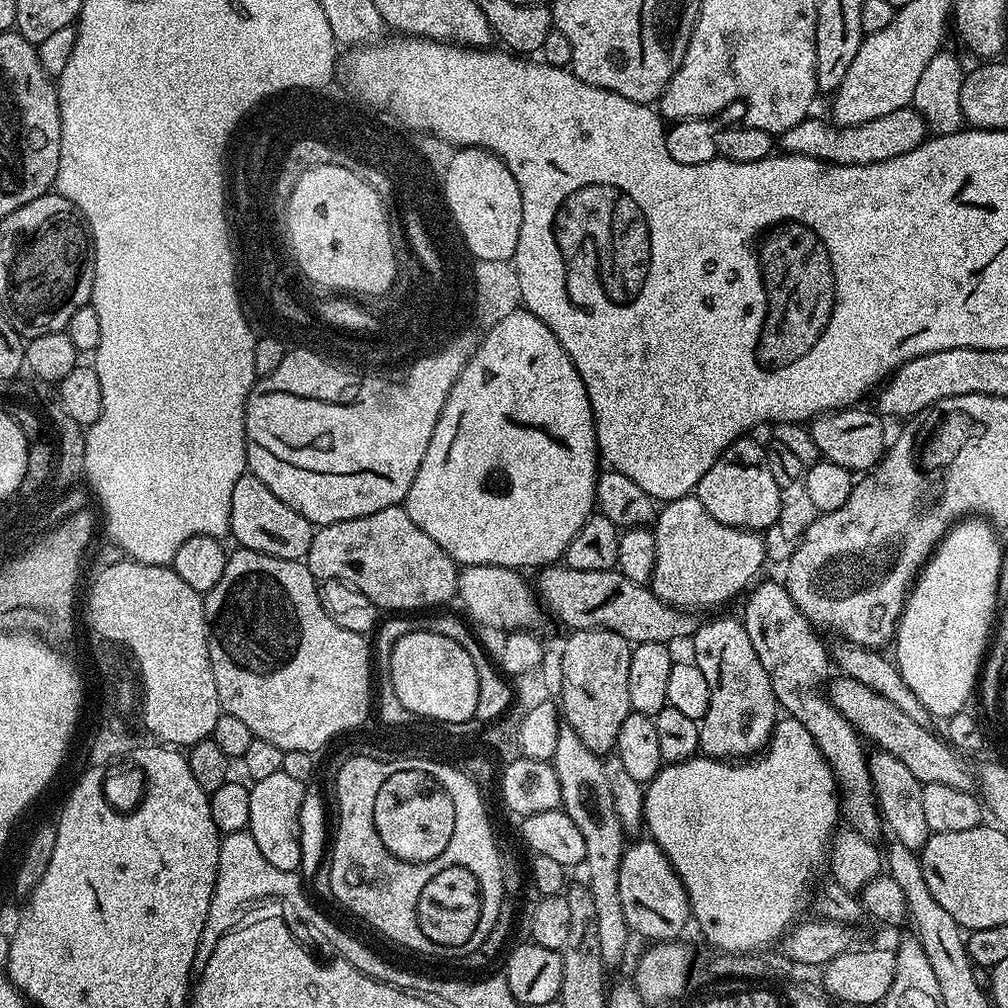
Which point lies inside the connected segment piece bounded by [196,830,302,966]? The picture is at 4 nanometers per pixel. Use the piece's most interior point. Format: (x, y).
(244, 877)

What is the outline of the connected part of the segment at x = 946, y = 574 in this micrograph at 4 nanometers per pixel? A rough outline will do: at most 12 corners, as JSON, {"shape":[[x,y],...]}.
{"shape":[[953,524],[912,586],[895,663],[936,718],[986,659],[1000,540]]}

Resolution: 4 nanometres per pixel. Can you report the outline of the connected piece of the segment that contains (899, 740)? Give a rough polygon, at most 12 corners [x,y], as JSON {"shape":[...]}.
{"shape":[[837,675],[832,705],[921,784],[973,791],[965,757],[890,698]]}

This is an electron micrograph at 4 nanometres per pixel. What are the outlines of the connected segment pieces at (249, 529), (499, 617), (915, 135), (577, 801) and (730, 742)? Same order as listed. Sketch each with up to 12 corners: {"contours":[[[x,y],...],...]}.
{"contours":[[[262,481],[234,482],[231,539],[303,561],[314,525]],[[469,564],[458,600],[477,625],[535,629],[542,604],[515,568]],[[912,106],[854,126],[809,118],[779,133],[784,152],[877,164],[930,132]],[[567,724],[552,763],[586,841],[602,962],[625,959],[618,894],[626,833],[601,757]],[[743,619],[703,621],[700,752],[763,753],[778,705]]]}

